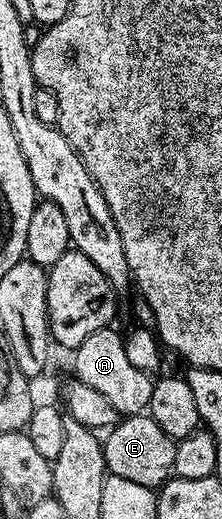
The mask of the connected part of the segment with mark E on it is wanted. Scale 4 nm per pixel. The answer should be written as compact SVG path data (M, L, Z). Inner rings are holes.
M126 415L105 434L102 450L106 471L111 477L129 479L140 487L157 490L171 480L176 463L176 442L149 415ZM107 436L107 437L106 437Z

